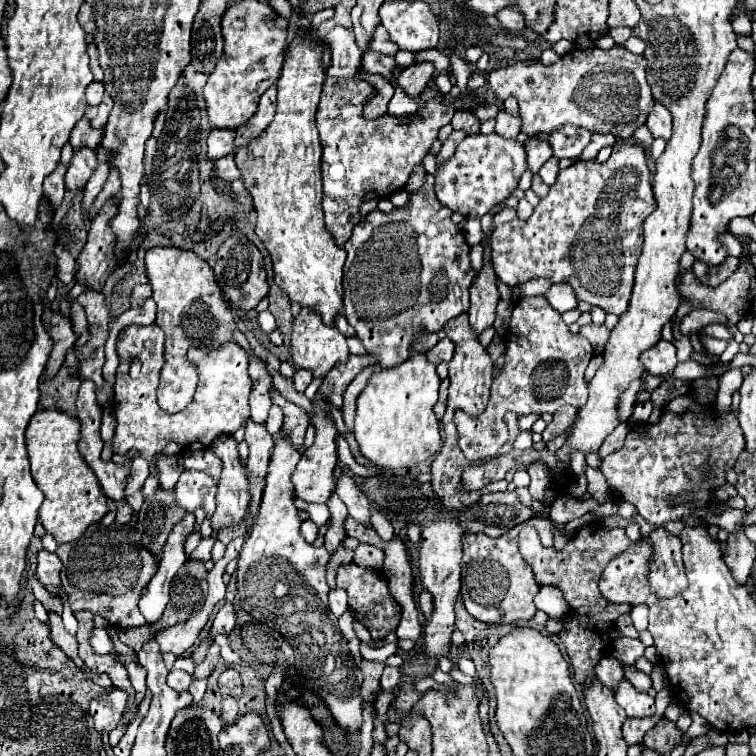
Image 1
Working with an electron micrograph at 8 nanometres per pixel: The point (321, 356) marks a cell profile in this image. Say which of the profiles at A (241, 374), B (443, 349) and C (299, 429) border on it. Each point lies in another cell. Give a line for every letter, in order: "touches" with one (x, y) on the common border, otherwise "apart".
A: apart
B: apart
C: apart

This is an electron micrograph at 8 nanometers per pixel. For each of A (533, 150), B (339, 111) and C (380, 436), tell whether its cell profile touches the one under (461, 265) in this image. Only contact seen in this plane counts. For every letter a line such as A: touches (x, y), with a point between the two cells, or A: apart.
A: apart
B: touches (351, 232)
C: touches (397, 365)

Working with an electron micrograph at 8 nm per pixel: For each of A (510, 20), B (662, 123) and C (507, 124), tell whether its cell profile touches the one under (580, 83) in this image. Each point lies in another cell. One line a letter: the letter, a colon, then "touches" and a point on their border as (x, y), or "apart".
A: apart
B: touches (648, 113)
C: touches (521, 121)

